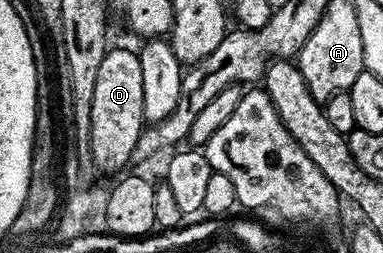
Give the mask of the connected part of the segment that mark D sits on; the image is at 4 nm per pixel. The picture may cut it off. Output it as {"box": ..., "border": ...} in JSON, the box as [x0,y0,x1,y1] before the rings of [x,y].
{"box":[86,46,146,172],"border":[[[116,46],[109,47],[107,54],[102,58],[102,66],[98,66],[98,82],[94,82],[94,102],[90,102],[90,138],[86,142],[87,147],[92,147],[90,152],[90,159],[96,163],[100,170],[112,172],[115,168],[124,168],[127,164],[130,164],[132,155],[136,149],[136,143],[140,137],[140,133],[144,131],[146,127],[146,121],[144,119],[144,110],[142,102],[142,62],[139,55],[135,51],[132,52],[128,48],[116,48]]]}

